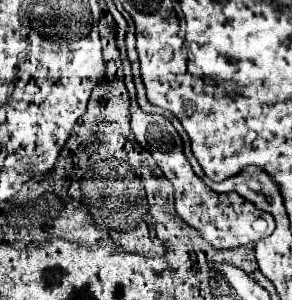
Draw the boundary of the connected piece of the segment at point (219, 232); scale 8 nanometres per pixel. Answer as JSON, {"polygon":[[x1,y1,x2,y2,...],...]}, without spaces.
{"polygon":[[139,118,139,126,133,130,139,144,147,144,151,156,155,158,157,166,163,170,163,174,169,178,169,182,175,188,175,210,185,222,201,232,201,236,215,248,235,248,249,242,259,242,261,238,269,236,275,230,275,220,269,212,263,212,255,208,251,202,241,198,235,192,229,194,217,194,207,184,195,176,191,170,191,164,187,162,183,154,183,142,177,130,173,128,171,120,167,118,167,130,159,130,159,122,151,126,151,118]]}

